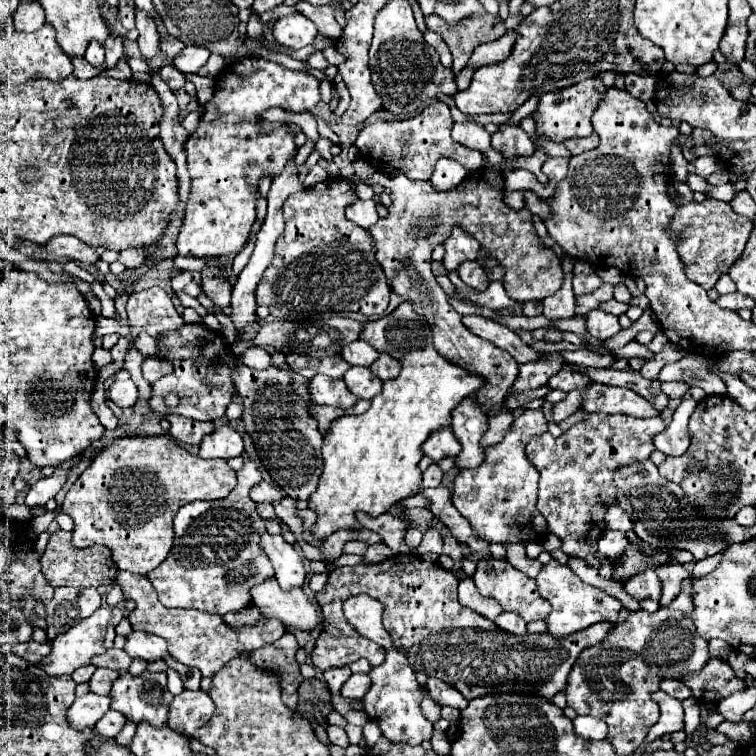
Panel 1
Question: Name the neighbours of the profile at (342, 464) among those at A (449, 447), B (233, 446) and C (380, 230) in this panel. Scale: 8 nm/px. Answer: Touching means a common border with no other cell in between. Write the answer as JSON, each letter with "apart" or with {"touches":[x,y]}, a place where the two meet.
{"A":{"touches":[428,437]},"B":"apart","C":{"touches":[458,363]}}

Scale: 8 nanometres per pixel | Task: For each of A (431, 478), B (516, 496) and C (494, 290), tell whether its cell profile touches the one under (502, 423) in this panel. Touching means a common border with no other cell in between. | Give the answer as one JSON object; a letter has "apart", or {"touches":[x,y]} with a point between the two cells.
{"A":"apart","B":{"touches":[503,435]},"C":"apart"}

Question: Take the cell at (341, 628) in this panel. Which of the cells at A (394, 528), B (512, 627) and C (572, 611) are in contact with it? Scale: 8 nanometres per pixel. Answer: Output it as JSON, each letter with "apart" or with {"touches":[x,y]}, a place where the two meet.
{"A":{"touches":[403,553]},"B":{"touches":[508,632]},"C":{"touches":[579,630]}}

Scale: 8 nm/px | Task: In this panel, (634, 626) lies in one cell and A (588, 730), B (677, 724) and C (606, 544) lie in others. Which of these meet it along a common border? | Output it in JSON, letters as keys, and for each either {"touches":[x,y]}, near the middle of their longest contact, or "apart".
{"A":{"touches":[600,720]},"B":{"touches":[658,717]},"C":"apart"}

